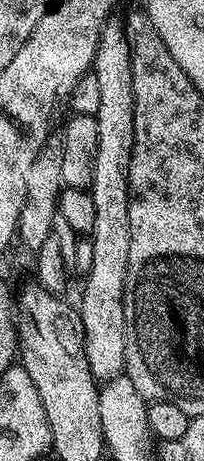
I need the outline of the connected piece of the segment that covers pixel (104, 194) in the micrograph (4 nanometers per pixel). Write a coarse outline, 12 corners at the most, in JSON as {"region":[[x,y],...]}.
{"region":[[107,23],[92,270],[80,315],[95,381],[126,366],[124,282],[134,91],[127,29]]}

